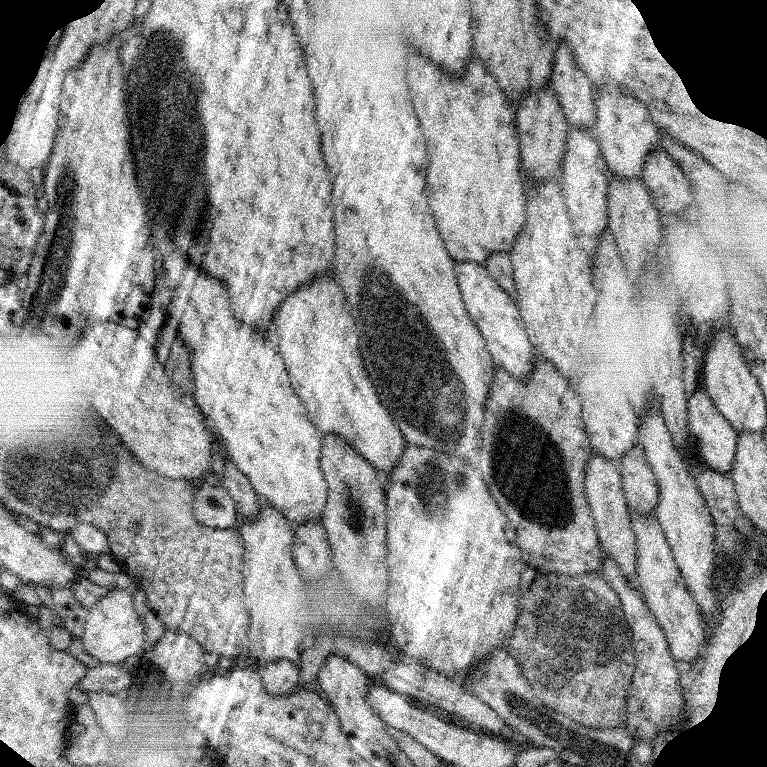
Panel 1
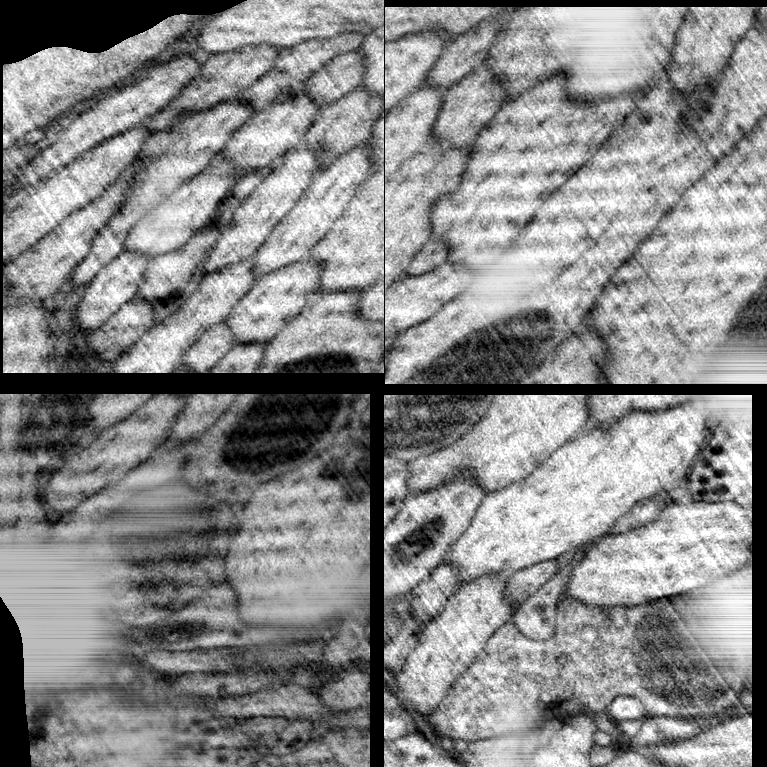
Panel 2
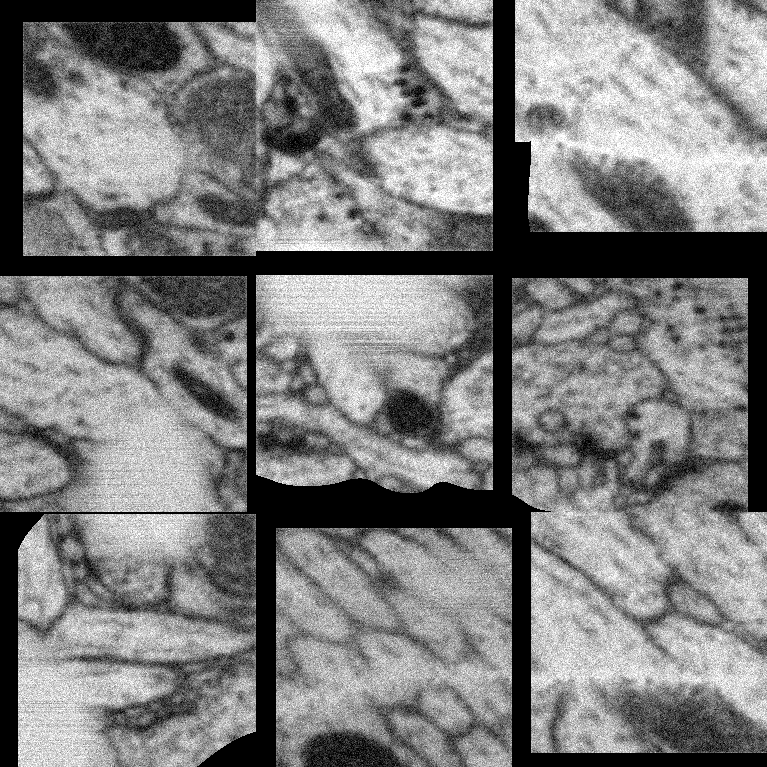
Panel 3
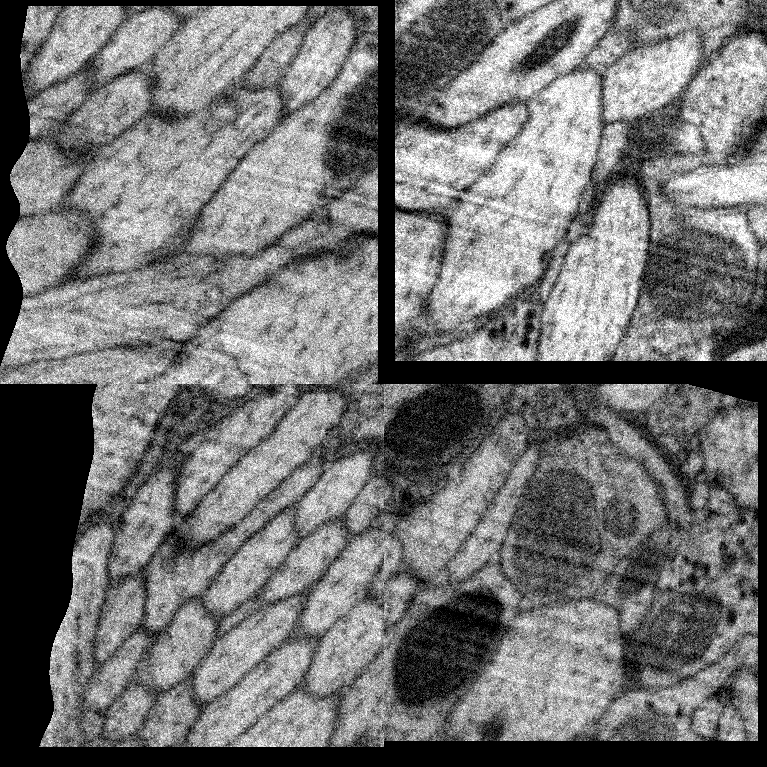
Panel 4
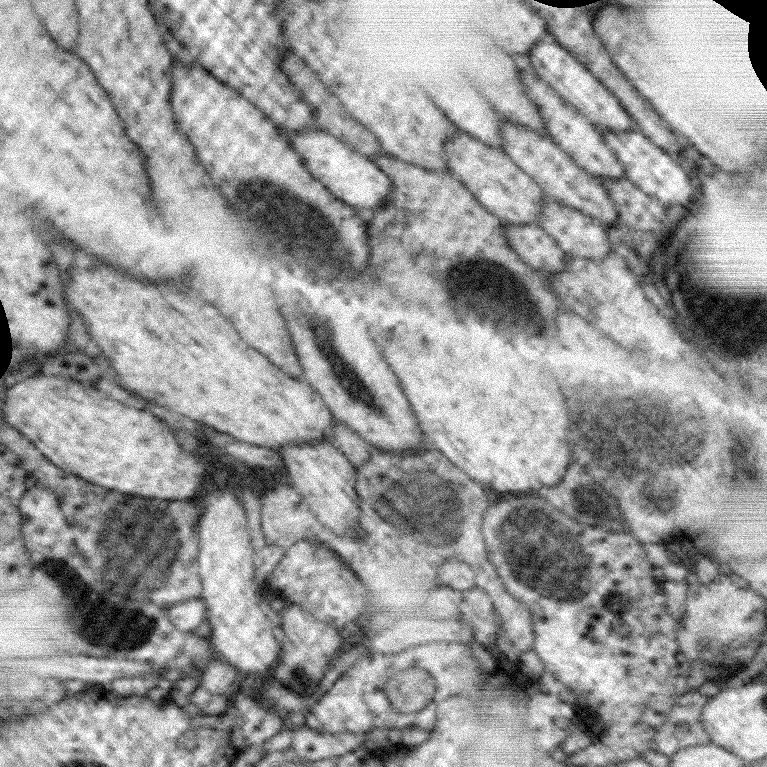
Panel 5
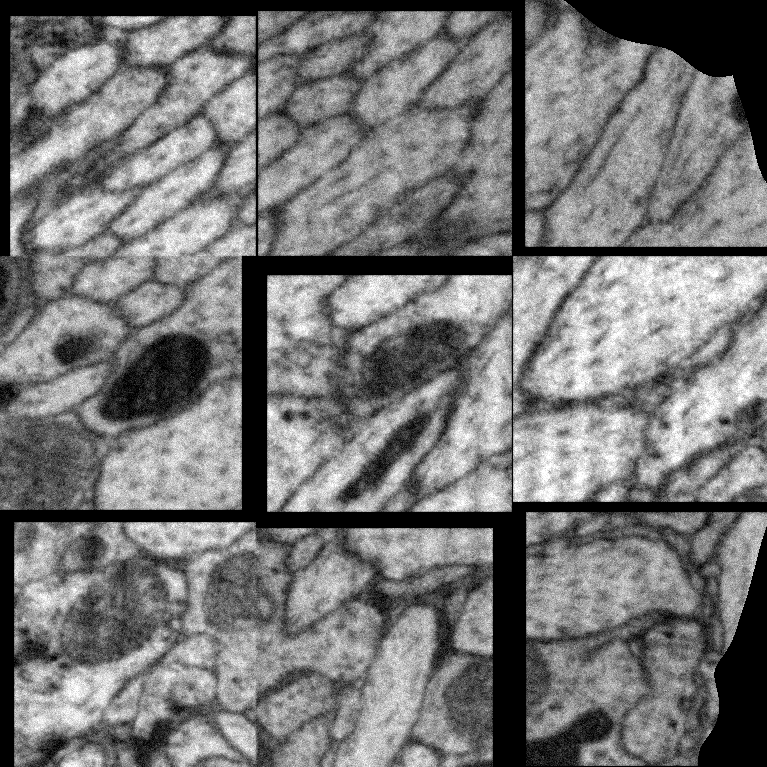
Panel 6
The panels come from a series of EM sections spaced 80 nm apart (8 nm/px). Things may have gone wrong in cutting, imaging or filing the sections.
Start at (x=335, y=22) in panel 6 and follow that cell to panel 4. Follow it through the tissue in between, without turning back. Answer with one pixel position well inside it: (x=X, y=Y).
(x=110, y=680)

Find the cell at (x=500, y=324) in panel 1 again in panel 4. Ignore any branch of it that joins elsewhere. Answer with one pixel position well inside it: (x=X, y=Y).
(x=322, y=55)

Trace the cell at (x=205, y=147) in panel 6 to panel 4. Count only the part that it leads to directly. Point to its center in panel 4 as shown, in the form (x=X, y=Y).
(x=248, y=571)

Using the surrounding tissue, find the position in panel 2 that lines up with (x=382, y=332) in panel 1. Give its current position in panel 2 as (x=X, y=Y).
(x=489, y=376)

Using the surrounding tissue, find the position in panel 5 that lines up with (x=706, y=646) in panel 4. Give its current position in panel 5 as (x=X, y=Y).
(x=530, y=580)

